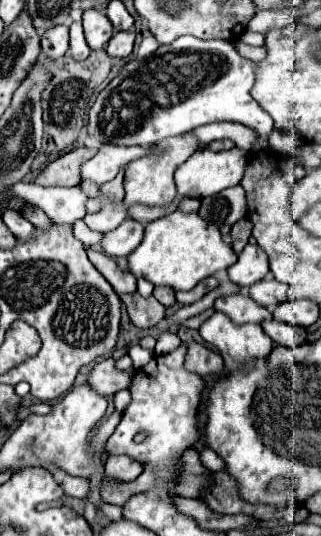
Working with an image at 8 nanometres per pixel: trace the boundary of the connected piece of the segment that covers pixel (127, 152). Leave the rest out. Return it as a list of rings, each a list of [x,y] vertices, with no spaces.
[[[104,144],[98,154],[94,158],[90,158],[88,162],[82,164],[80,168],[80,178],[82,180],[90,180],[94,184],[104,184],[110,182],[118,170],[122,166],[126,166],[128,162],[148,156],[156,152],[156,148],[142,148],[142,146],[112,146],[112,144]]]

